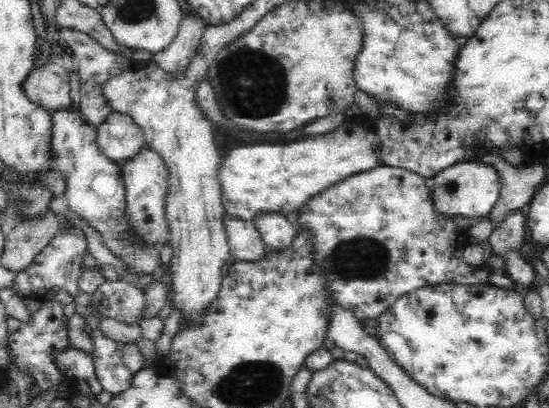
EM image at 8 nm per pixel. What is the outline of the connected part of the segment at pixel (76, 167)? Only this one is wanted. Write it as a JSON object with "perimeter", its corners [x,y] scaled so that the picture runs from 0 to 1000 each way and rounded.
{"perimeter":[[[135,265],[129,272],[100,272],[93,282],[97,306],[91,370],[95,395],[117,444],[113,483],[118,498],[144,537],[151,537],[184,576],[191,605],[228,650],[228,659],[242,669],[246,684],[279,674],[279,664],[293,650],[290,610],[279,593],[250,583],[250,569],[242,566],[240,547],[235,544],[220,400],[188,380],[175,348],[175,314],[155,297],[148,275]]]}

